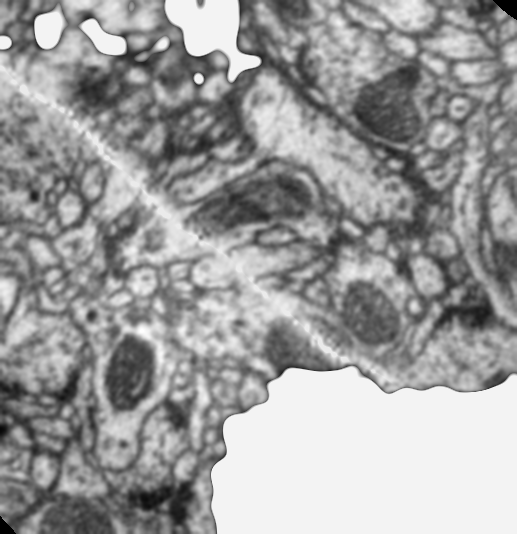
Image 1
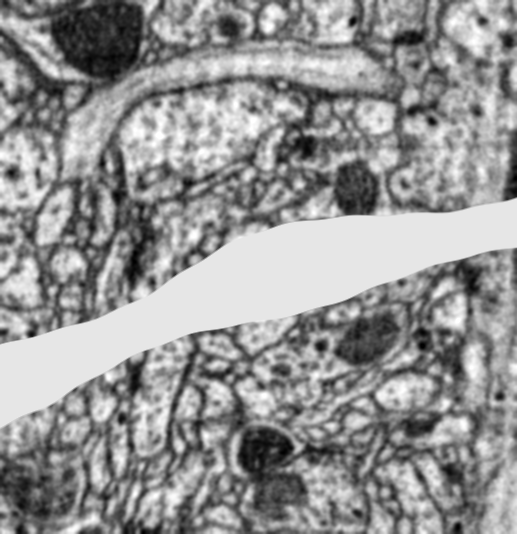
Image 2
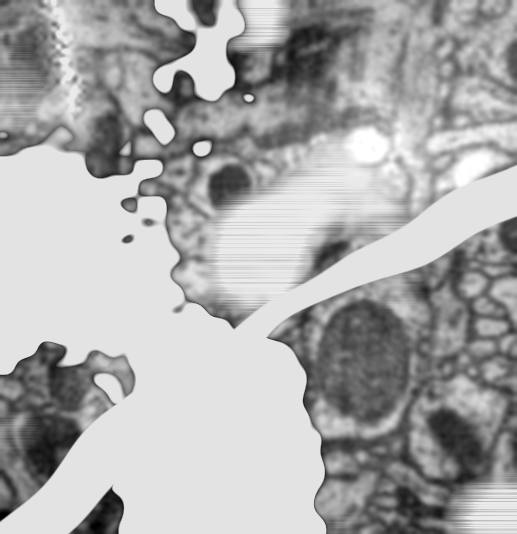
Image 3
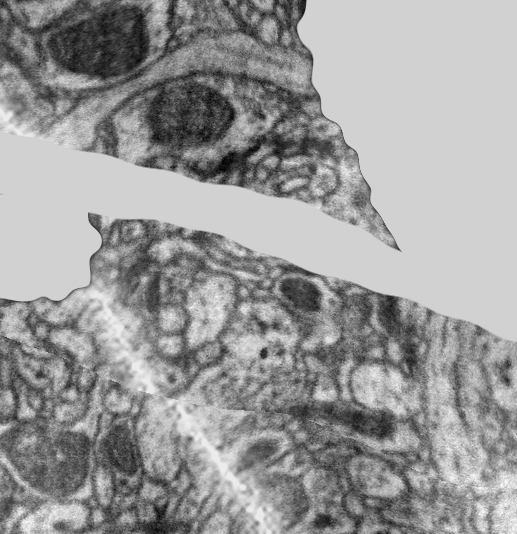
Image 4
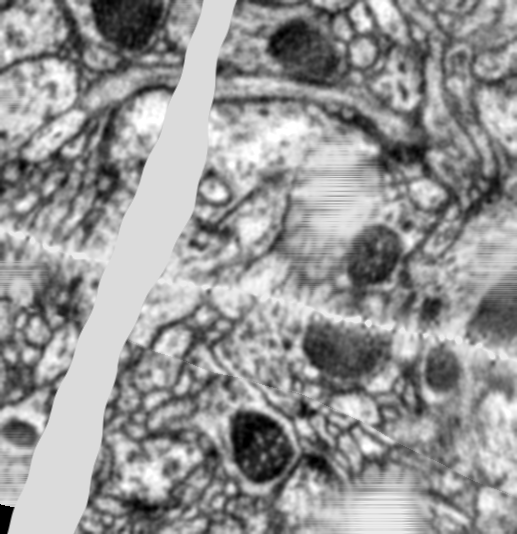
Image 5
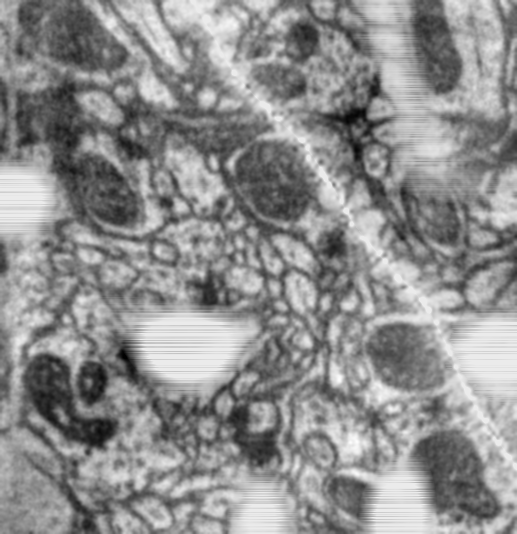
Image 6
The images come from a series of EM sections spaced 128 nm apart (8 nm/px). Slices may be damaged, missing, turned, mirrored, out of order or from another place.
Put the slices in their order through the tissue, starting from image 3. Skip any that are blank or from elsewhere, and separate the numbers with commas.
3, 4, 2, 5, 1, 6

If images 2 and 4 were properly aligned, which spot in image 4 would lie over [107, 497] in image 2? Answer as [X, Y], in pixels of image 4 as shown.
[108, 487]

